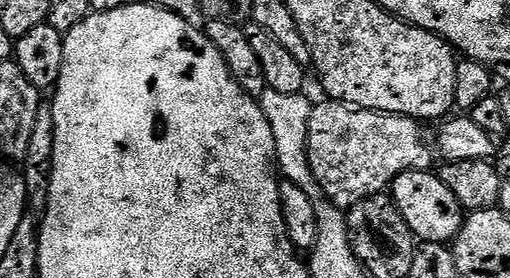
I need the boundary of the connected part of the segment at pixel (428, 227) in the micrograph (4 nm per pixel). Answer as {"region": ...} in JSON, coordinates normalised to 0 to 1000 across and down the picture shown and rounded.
{"region":[[[804,608],[778,629],[763,669],[763,701],[775,719],[778,759],[786,759],[786,788],[802,802],[802,831],[810,831],[816,871],[839,881],[876,881],[890,871],[904,831],[912,791],[912,755],[896,730],[896,701],[873,673],[859,619],[833,608]]]}

